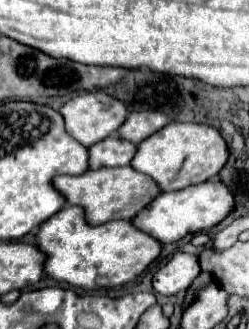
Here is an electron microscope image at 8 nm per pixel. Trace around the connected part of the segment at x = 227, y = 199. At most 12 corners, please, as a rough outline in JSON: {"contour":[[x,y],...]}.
{"contour":[[221,182],[161,192],[131,222],[161,244],[233,210]]}

